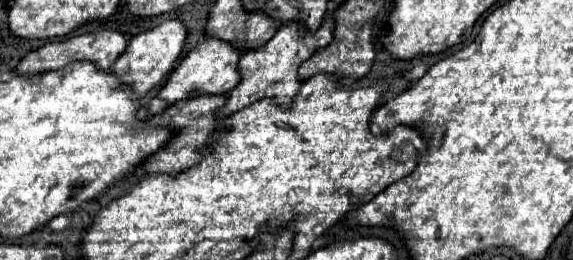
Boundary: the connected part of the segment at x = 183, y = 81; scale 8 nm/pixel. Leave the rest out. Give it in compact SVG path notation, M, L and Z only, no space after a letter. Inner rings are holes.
M209 36L203 44L193 48L181 64L175 68L175 72L169 76L165 86L159 92L159 98L167 100L169 104L185 100L189 96L201 96L201 94L227 94L239 84L239 58L241 58L241 46L237 42L225 42L217 40L215 36Z

